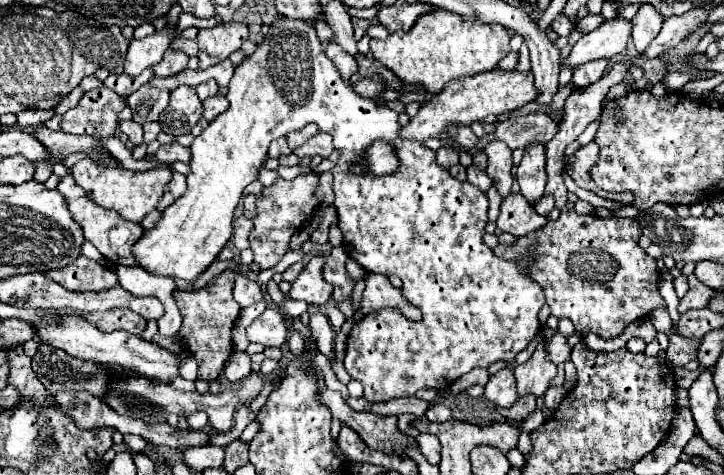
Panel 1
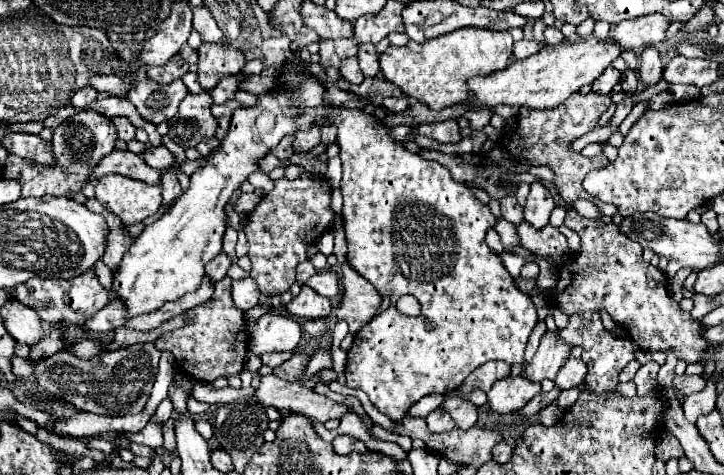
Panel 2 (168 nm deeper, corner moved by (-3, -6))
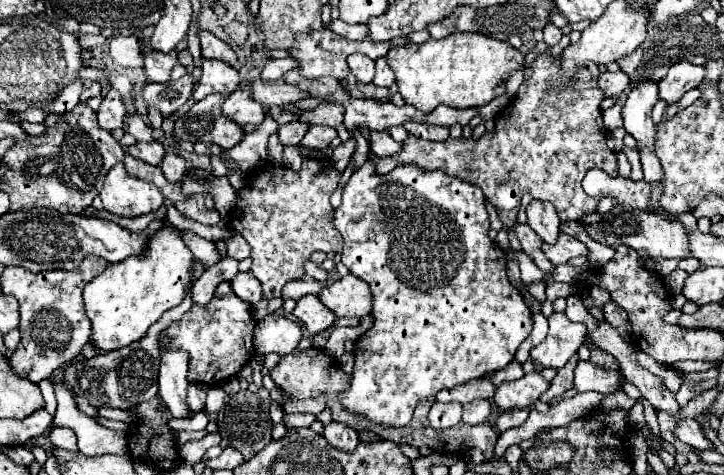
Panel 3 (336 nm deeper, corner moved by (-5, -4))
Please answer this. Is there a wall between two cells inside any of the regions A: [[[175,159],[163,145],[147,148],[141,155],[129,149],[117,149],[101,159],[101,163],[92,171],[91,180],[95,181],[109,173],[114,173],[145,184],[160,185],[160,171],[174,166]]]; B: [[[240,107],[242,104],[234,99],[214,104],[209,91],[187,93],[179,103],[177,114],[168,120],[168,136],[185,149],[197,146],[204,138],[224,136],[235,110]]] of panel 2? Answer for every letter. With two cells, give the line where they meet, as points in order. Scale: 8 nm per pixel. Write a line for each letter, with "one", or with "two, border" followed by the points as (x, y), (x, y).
A: two, border (139, 155), (146, 163), (160, 170)
B: two, border (213, 103), (211, 105), (211, 112), (217, 122), (219, 134)

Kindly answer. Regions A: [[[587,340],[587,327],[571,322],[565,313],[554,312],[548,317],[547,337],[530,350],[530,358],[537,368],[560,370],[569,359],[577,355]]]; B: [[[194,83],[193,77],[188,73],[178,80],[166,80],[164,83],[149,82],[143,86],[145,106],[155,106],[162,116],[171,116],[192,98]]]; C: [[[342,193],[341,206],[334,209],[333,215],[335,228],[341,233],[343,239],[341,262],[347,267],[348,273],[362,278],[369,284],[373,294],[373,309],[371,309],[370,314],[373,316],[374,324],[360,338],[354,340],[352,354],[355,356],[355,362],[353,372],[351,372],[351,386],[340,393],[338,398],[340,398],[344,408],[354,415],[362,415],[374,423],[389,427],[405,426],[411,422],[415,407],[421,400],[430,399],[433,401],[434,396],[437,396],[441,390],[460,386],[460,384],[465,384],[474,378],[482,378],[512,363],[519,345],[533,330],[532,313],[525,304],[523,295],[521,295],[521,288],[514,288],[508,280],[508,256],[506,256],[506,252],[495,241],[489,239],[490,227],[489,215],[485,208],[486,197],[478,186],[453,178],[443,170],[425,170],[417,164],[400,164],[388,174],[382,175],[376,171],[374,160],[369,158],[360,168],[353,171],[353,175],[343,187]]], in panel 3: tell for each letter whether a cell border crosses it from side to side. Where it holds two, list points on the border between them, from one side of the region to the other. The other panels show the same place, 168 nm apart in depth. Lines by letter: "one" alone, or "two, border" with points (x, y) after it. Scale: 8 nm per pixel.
A: one
B: one
C: one

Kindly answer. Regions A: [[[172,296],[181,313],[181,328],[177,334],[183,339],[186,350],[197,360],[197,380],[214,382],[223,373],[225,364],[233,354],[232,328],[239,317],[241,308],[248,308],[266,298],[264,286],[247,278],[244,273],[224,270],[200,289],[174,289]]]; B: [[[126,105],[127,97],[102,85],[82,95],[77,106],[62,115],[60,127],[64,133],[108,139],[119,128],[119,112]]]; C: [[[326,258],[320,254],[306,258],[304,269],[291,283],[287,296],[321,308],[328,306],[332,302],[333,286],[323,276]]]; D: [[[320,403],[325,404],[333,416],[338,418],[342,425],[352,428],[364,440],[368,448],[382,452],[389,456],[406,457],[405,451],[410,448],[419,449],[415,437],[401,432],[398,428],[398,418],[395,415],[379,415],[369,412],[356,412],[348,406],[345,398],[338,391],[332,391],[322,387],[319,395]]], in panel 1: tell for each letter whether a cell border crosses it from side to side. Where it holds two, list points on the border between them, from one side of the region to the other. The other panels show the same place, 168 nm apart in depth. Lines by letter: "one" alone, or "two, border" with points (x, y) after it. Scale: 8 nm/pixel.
A: two, border (236, 273), (232, 285), (232, 296), (241, 307)
B: one
C: one
D: one

